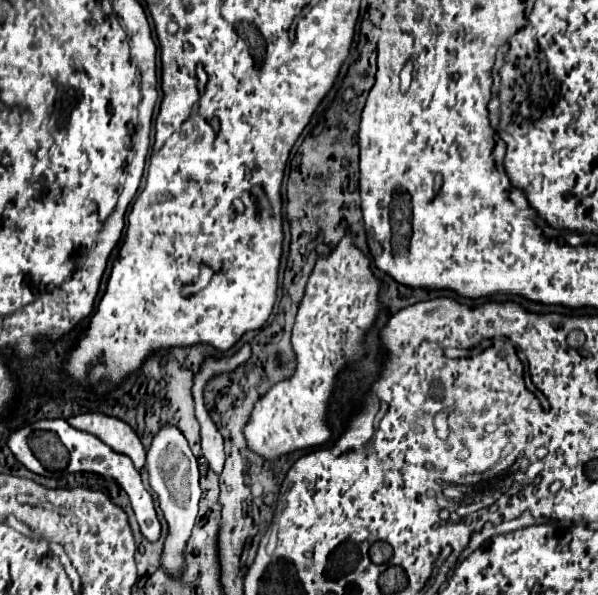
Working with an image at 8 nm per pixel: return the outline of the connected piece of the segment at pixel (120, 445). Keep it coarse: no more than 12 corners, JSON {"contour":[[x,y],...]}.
{"contour":[[102,412],[68,418],[76,430],[94,434],[138,470],[146,452],[136,432]]}

